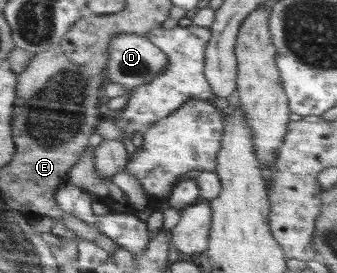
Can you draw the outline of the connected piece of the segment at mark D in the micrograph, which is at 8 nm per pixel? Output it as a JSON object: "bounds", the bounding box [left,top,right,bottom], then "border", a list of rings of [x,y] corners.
{"bounds":[106,33,168,93],"border":[[[116,33],[110,39],[106,79],[124,85],[130,93],[150,83],[168,65],[168,55],[138,34]]]}

